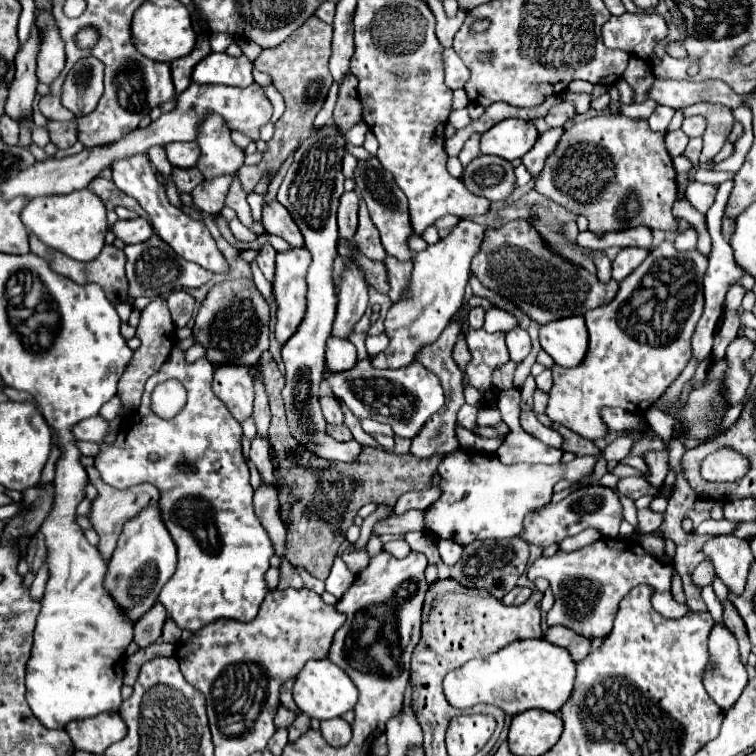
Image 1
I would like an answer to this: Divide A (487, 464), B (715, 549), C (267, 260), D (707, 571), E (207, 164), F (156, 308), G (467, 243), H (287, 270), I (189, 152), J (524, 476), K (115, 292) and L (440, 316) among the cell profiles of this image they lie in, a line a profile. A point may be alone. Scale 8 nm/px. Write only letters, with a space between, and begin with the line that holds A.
A J
B
C
D
E
F
G L
H
I
K

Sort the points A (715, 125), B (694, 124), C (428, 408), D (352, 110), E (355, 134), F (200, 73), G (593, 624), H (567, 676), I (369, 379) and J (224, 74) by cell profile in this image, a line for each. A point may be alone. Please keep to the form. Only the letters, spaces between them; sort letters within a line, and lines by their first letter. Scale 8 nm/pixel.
A
B
C I
D
E
F J
G
H

